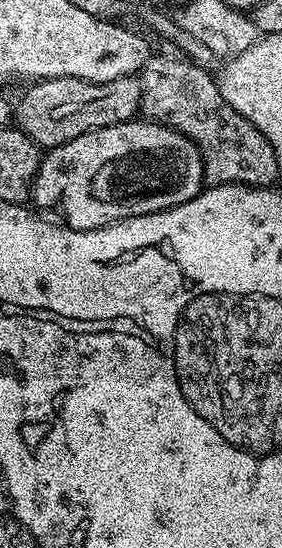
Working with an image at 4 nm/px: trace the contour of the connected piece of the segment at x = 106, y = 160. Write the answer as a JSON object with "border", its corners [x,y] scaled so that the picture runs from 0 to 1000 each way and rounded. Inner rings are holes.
{"border":[[[479,217],[270,246],[270,254],[174,274],[121,321],[113,367],[138,383],[195,381],[202,394],[255,418],[351,418],[443,396],[493,396],[645,374],[716,350],[727,321],[716,279],[695,259],[564,221]]]}

